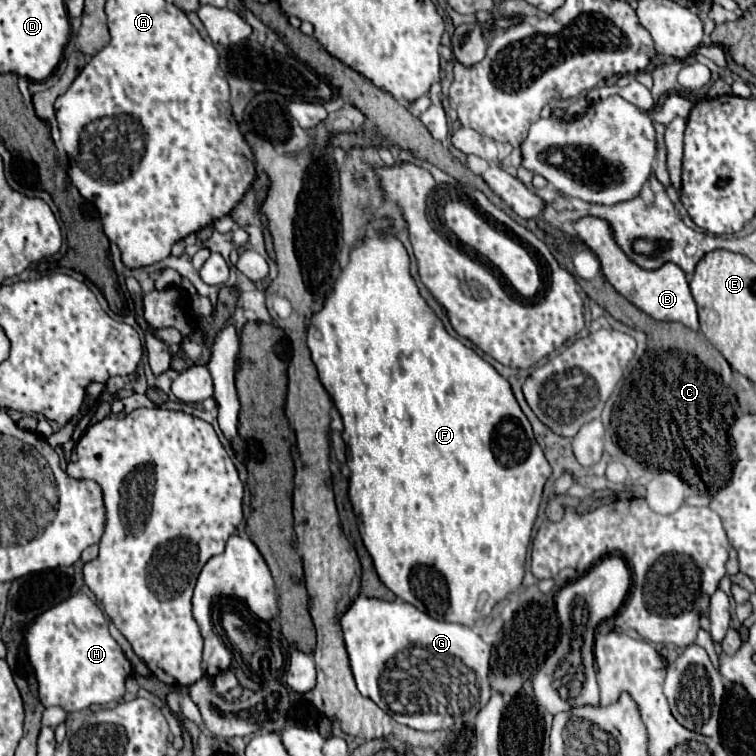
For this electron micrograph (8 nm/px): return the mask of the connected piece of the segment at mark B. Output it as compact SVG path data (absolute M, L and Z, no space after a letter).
M585 217L573 225L575 233L583 239L583 243L597 255L601 263L601 271L605 279L615 287L617 293L621 293L625 299L629 299L637 309L645 311L657 321L679 321L685 327L699 331L697 321L697 307L693 301L693 295L689 291L689 283L685 279L685 273L675 263L665 263L659 271L643 271L633 261L625 257L625 253L615 245L611 231L607 227L607 221L597 217Z

